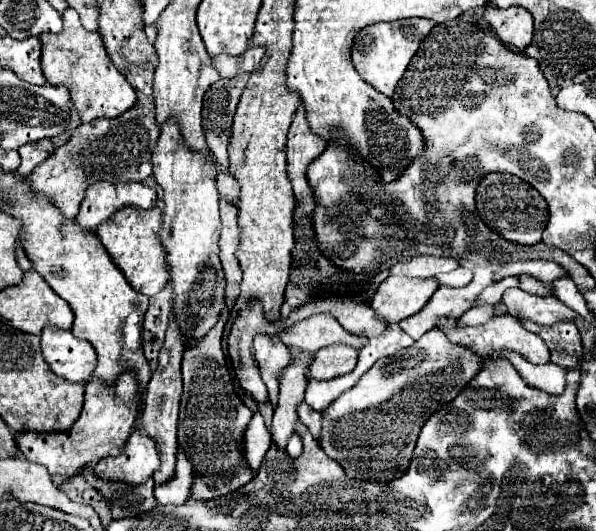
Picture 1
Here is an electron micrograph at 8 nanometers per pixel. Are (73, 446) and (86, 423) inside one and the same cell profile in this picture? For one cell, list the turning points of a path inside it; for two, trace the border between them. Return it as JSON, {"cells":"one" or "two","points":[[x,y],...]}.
{"cells":"one","points":[[81,436]]}

